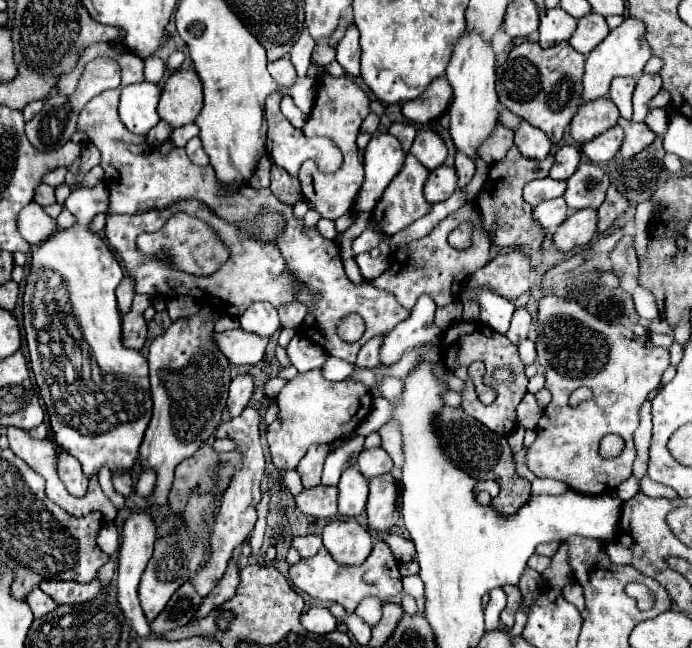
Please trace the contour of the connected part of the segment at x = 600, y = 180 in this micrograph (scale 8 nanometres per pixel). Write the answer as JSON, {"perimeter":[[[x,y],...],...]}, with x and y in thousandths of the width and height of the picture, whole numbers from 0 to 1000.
{"perimeter":[[[855,250],[838,253],[835,262],[818,281],[821,290],[815,306],[827,324],[864,321],[873,312],[876,293],[882,287],[876,265]]]}

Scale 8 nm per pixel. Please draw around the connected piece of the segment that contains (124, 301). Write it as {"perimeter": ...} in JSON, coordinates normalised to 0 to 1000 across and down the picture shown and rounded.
{"perimeter":[[[182,426],[171,448],[168,448],[168,457],[171,457],[171,472],[173,472],[173,481],[182,485],[182,478],[188,478],[188,469],[191,469],[191,460],[194,460],[197,448],[194,448],[194,429],[191,426]]]}

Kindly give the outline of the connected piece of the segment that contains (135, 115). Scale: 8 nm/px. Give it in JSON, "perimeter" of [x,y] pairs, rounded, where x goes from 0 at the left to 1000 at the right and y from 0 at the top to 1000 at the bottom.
{"perimeter":[[[202,127],[182,133],[173,148],[173,185],[191,207],[214,207],[217,198],[231,185],[225,176],[225,160],[231,154],[231,139],[225,130]]]}

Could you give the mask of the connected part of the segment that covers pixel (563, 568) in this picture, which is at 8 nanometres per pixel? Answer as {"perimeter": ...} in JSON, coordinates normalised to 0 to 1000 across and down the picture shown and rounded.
{"perimeter":[[[812,836],[801,855],[801,870],[795,870],[786,883],[786,895],[793,904],[812,909],[825,898],[824,867],[821,867],[821,836]]]}

